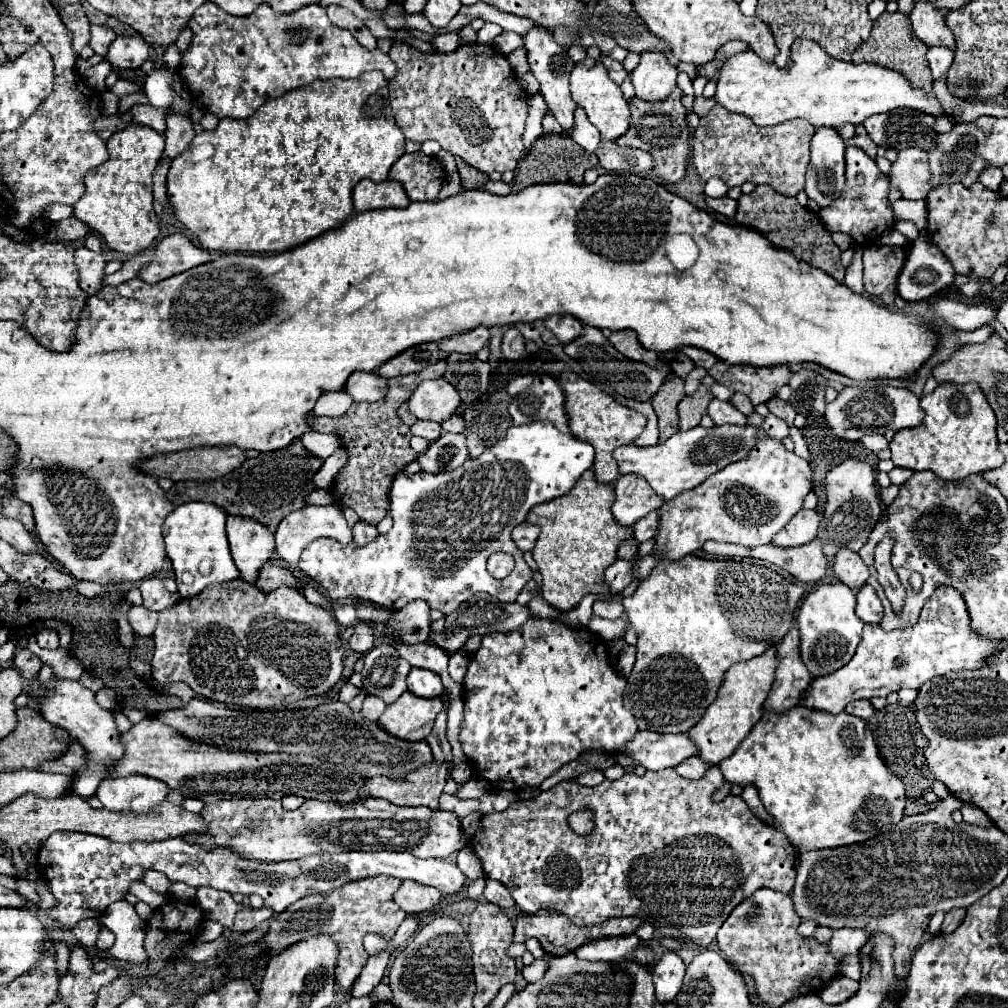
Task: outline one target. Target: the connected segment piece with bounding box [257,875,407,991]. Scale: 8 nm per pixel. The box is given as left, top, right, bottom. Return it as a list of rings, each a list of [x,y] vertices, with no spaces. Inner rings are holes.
[[[375,875],[375,877],[349,881],[343,887],[331,889],[327,893],[313,893],[301,897],[271,921],[265,937],[261,939],[263,961],[257,961],[257,969],[267,965],[269,957],[295,945],[297,941],[325,933],[337,943],[337,951],[339,951],[335,963],[335,983],[343,991],[351,989],[351,985],[355,983],[355,979],[359,977],[361,969],[369,959],[369,953],[363,947],[363,937],[367,933],[377,933],[383,939],[391,939],[397,927],[401,925],[401,921],[407,917],[407,915],[399,915],[399,907],[393,901],[393,893],[399,889],[399,883],[401,883],[399,879],[391,879],[387,875]]]

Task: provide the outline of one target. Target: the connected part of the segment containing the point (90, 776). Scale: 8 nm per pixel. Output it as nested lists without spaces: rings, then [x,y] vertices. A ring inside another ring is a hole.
[[[55,677],[55,689],[47,689],[47,691],[41,689],[39,703],[41,703],[41,715],[49,723],[67,729],[69,737],[83,747],[87,767],[75,775],[73,791],[79,797],[93,797],[99,783],[107,777],[107,771],[111,771],[125,753],[125,749],[119,741],[119,731],[115,725],[113,711],[103,709],[95,701],[95,693],[85,689],[79,681],[67,681],[67,679],[59,679],[59,677]]]

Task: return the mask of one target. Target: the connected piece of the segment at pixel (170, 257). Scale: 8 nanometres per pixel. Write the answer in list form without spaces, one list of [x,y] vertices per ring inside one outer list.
[[[183,233],[169,235],[155,245],[153,261],[139,273],[147,283],[159,283],[167,277],[213,261],[213,253],[195,247]]]

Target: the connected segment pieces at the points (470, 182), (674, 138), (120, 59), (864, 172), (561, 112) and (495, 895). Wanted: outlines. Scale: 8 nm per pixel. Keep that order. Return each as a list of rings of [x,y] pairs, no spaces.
[[[457,157],[457,171],[459,171],[459,175],[461,175],[461,183],[463,183],[465,189],[481,189],[483,183],[489,181],[489,177],[487,177],[485,173],[481,173],[481,171],[477,171],[475,167],[467,165],[467,163],[465,163],[463,159],[459,159],[459,157]]]
[[[673,89],[671,95],[659,103],[649,103],[639,97],[629,101],[631,125],[623,137],[617,139],[623,147],[635,147],[653,157],[653,173],[665,183],[677,183],[685,177],[689,165],[689,139],[691,131],[685,123],[687,109],[681,103],[681,89]]]
[[[141,35],[117,37],[105,55],[107,63],[115,71],[137,69],[147,61],[147,57],[149,57],[149,49],[147,49],[147,43],[143,41]]]
[[[847,147],[845,161],[847,161],[845,189],[831,207],[819,211],[819,217],[823,219],[829,231],[843,231],[851,235],[857,245],[865,247],[865,245],[875,243],[881,237],[881,233],[891,229],[895,223],[893,209],[887,199],[887,193],[889,193],[887,177],[877,169],[875,161],[867,157],[865,151],[859,151],[859,147]]]
[[[531,27],[523,35],[523,47],[527,51],[527,61],[529,61],[531,73],[541,83],[541,93],[549,105],[549,111],[555,115],[555,119],[561,123],[561,127],[565,131],[571,131],[573,129],[573,113],[577,109],[577,103],[571,99],[571,91],[569,91],[569,75],[575,67],[575,61],[567,55],[567,47],[561,47],[559,43],[555,43],[553,35],[543,27]]]
[[[487,879],[487,887],[483,897],[495,905],[499,905],[501,909],[509,909],[515,905],[515,901],[511,899],[511,893],[507,891],[507,887],[503,887],[503,883],[493,883],[493,879]]]

